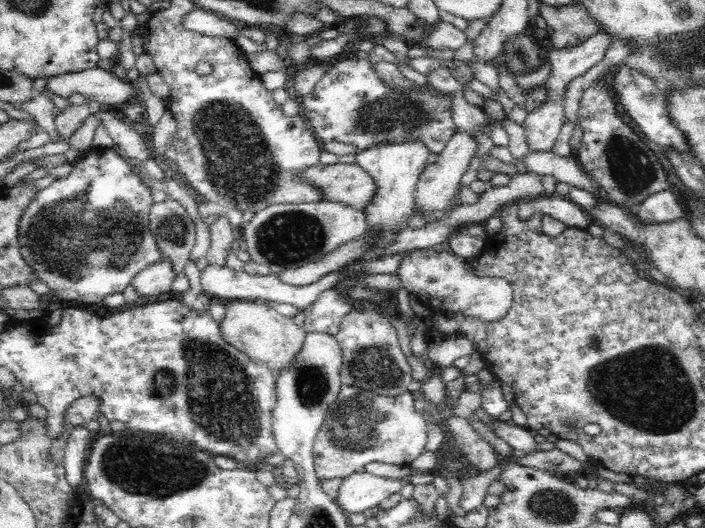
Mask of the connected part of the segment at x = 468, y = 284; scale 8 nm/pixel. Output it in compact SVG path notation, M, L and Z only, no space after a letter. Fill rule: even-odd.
M432 248L412 251L400 261L397 273L408 292L418 299L428 301L431 315L450 311L482 321L497 321L507 313L513 302L511 282L505 278L472 274L469 262L447 249L441 252Z

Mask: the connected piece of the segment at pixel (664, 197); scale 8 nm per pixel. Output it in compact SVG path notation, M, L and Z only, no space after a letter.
M670 189L648 196L641 205L635 216L641 224L664 224L674 222L682 218L683 212L678 205L678 200L670 192Z

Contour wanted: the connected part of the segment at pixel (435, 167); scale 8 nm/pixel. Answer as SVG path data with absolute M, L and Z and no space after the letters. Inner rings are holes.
M457 130L448 139L448 142L445 142L445 147L438 154L438 160L426 165L415 187L414 202L415 206L420 209L420 212L425 213L428 211L428 213L431 213L434 210L444 211L450 207L450 204L452 204L451 200L455 196L455 191L460 186L460 180L468 170L470 159L474 158L476 150L478 150L478 142L471 133L467 134Z

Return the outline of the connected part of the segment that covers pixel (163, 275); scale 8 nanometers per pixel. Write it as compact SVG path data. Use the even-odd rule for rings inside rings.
M170 259L146 265L134 278L132 285L141 300L159 299L170 293L171 284L178 274Z

